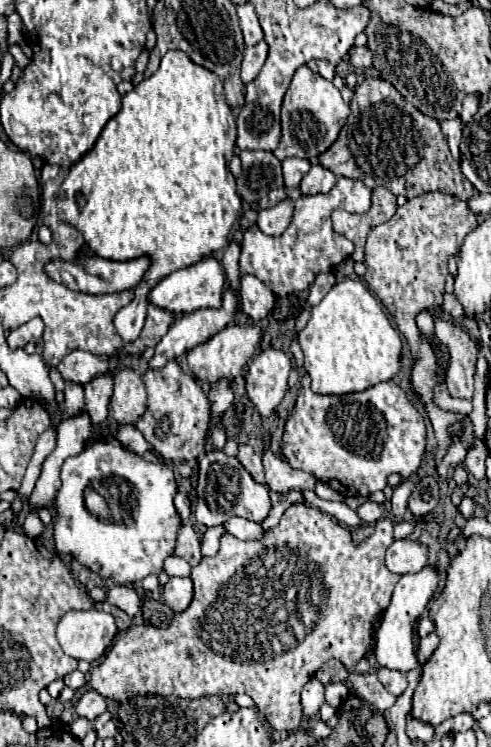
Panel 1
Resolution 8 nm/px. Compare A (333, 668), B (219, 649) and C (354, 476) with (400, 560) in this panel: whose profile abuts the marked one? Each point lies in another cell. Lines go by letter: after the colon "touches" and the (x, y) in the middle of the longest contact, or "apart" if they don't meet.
A: apart
B: touches (386, 564)
C: apart

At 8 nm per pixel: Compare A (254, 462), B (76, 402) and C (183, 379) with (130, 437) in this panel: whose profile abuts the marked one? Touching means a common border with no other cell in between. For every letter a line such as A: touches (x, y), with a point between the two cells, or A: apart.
A: apart
B: apart
C: touches (144, 437)

